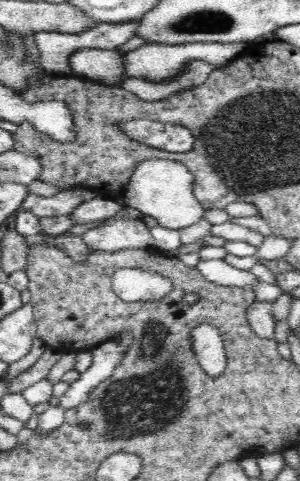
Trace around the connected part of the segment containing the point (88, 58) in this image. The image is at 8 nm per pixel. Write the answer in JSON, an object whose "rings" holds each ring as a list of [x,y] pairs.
{"rings":[[[83,49],[69,57],[74,76],[101,81],[106,85],[119,84],[127,73],[124,71],[123,55],[116,50]]]}

